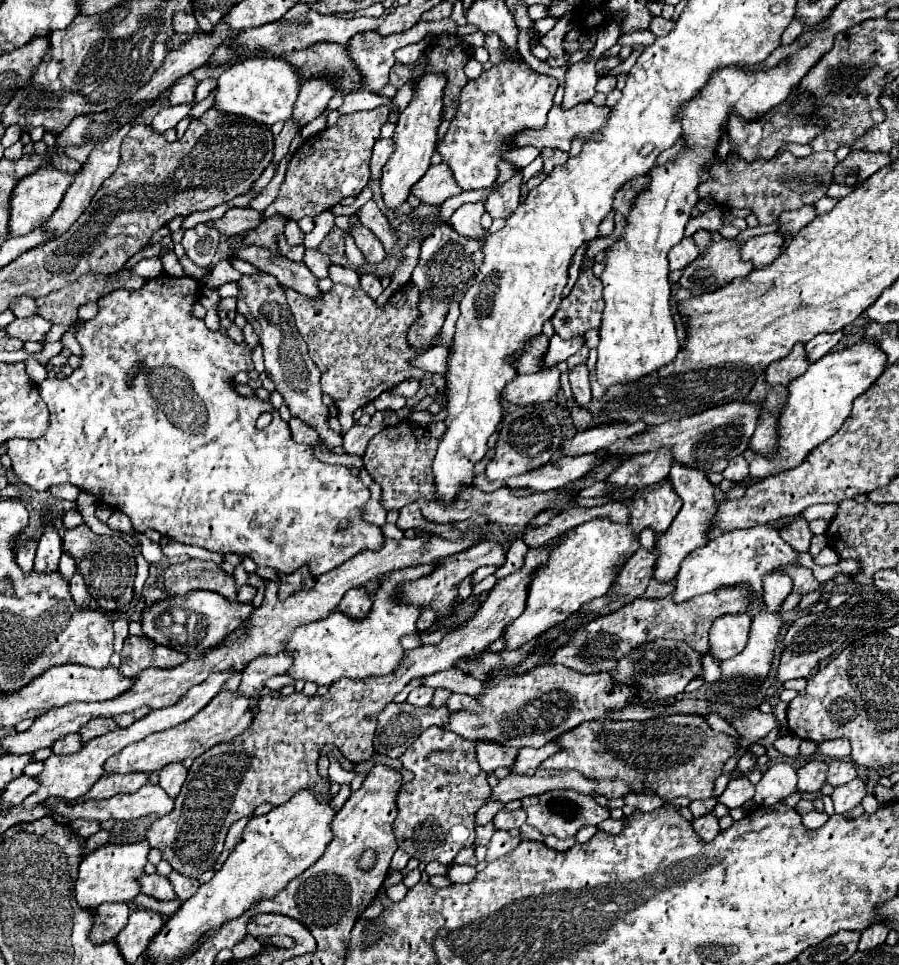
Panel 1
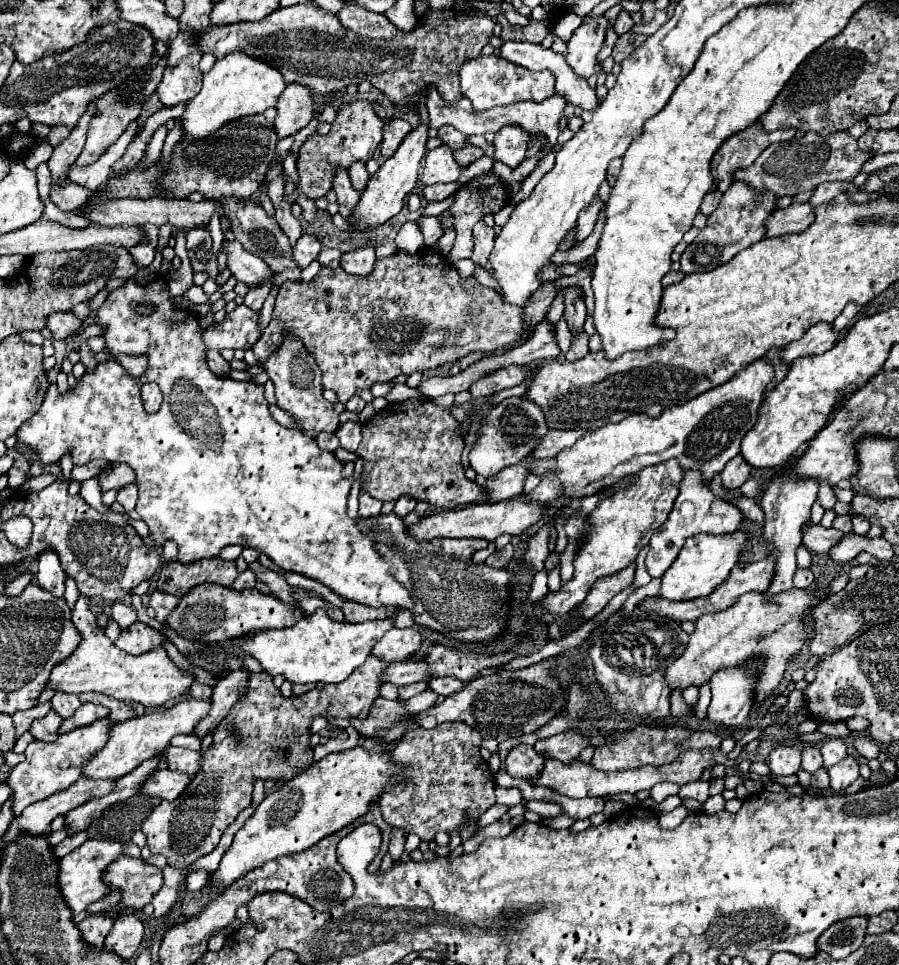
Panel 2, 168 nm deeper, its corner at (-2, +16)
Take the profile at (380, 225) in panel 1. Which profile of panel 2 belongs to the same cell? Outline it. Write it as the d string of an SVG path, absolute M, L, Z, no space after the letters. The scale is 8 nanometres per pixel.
M354 162L348 170L350 174L350 180L352 180L352 186L358 190L358 192L364 192L366 184L368 184L368 172L366 172L366 166L362 162Z

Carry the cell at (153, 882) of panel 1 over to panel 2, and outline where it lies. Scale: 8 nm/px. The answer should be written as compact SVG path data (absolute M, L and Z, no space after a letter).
M120 856L116 862L112 862L104 872L104 880L112 890L122 890L120 904L132 912L138 912L148 902L152 902L154 894L164 884L160 868L144 862L142 858L130 856Z

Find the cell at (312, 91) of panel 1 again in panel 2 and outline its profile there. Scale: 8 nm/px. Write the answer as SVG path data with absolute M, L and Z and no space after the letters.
M288 84L278 100L278 116L274 120L278 138L286 138L302 130L314 114L314 98L310 88L302 88L302 84Z

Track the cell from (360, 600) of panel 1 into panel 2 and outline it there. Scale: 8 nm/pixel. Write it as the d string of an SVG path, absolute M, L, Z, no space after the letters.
M344 600L342 612L344 612L344 618L350 622L366 622L366 620L376 620L386 616L386 608L372 608L352 600Z

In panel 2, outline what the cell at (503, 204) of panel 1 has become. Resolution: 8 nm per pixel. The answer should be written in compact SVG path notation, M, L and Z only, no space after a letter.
M516 126L502 128L494 138L494 146L496 146L494 158L500 162L506 162L512 170L518 168L526 158L528 138L530 138L528 132L524 132L522 128L516 128Z

